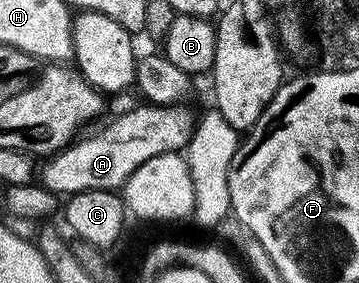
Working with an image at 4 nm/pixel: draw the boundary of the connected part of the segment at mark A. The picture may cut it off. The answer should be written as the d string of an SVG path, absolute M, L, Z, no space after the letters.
M142 104L112 121L104 120L104 125L96 133L91 133L88 137L80 136L54 154L44 171L41 171L43 187L56 195L72 195L93 189L119 191L134 169L147 159L163 152L179 153L186 150L197 122L195 117L191 118L186 104Z

